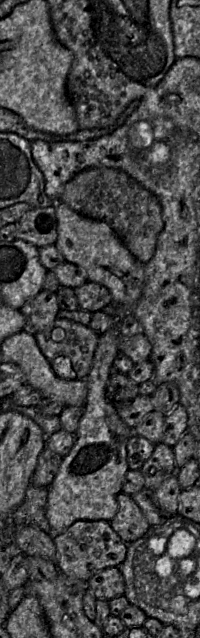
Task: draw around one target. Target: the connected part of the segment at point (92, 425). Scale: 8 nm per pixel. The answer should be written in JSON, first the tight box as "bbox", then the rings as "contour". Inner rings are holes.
{"bbox":[46,325,133,535],"contour":[[[118,325],[99,335],[91,369],[85,378],[87,398],[84,413],[80,419],[76,441],[70,452],[63,458],[59,471],[49,486],[46,517],[53,532],[59,535],[78,520],[111,521],[117,514],[117,496],[122,486],[127,464],[127,442],[133,435],[130,428],[119,417],[115,406],[106,397],[106,385],[113,368],[122,336]]]}

